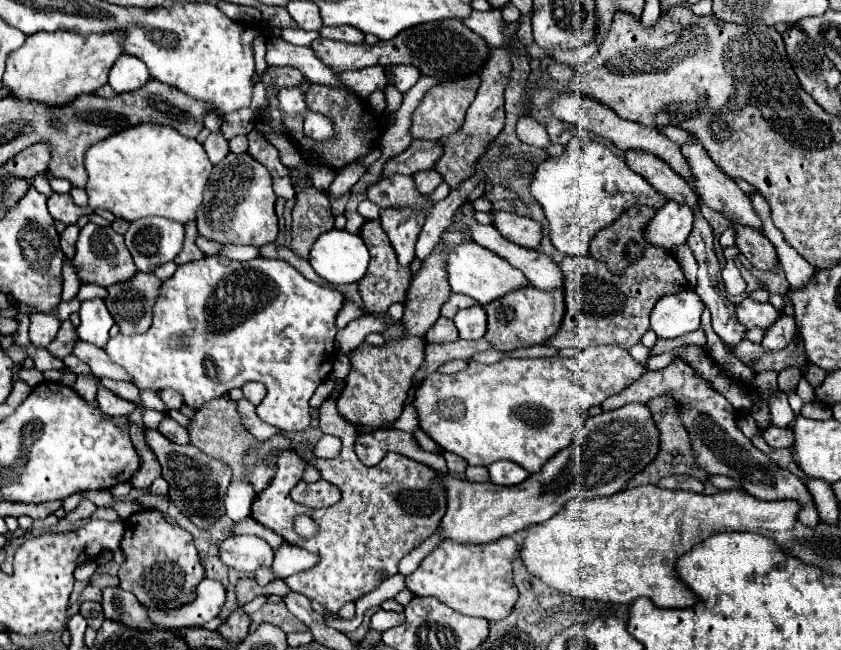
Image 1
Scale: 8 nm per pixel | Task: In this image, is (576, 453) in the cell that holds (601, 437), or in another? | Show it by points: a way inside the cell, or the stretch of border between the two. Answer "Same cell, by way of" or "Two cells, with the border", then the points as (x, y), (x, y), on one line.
Same cell, by way of (580, 466)

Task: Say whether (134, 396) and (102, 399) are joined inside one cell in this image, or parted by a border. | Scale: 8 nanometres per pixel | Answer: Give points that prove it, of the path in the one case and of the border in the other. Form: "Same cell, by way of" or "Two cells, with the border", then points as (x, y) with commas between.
Two cells, with the border (99, 385), (103, 385), (107, 390), (110, 390), (113, 394), (116, 394), (119, 398), (125, 399), (126, 401), (132, 402), (133, 404), (140, 405)

